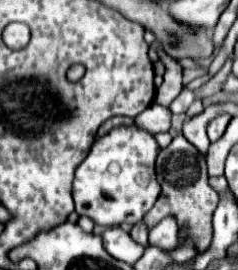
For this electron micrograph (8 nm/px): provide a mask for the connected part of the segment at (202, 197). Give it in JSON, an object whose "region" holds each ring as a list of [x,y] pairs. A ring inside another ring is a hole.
{"region":[[[177,135],[173,137],[167,149],[159,151],[155,171],[157,171],[157,181],[161,185],[161,195],[157,203],[153,205],[153,209],[147,213],[147,217],[143,219],[143,223],[147,225],[147,229],[153,229],[163,217],[171,215],[177,219],[179,229],[187,233],[187,239],[195,243],[197,253],[203,253],[205,249],[209,249],[211,239],[213,239],[211,217],[219,201],[217,191],[213,191],[213,187],[207,181],[205,157],[183,135]]]}

